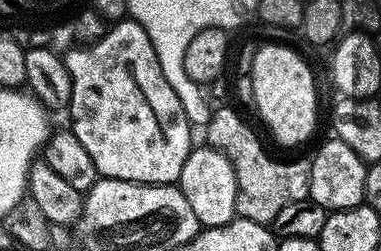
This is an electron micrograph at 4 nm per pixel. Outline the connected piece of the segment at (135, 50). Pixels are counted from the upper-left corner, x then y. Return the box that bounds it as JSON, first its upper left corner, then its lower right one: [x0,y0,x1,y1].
[64,18,192,185]

